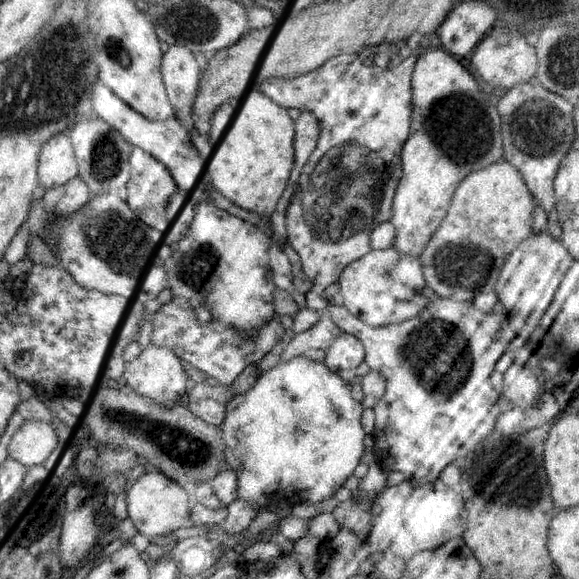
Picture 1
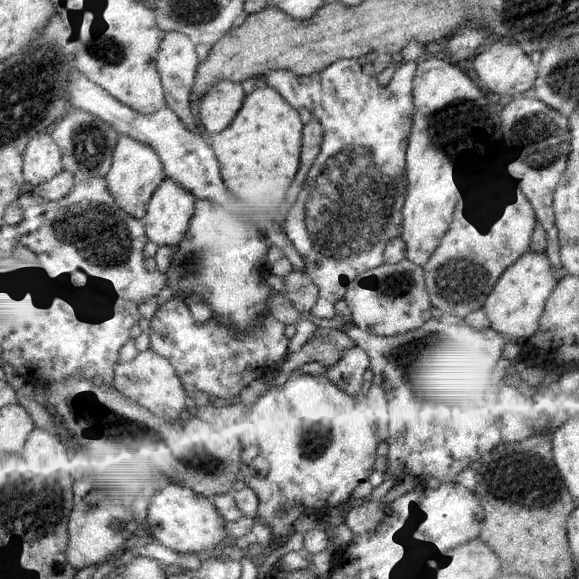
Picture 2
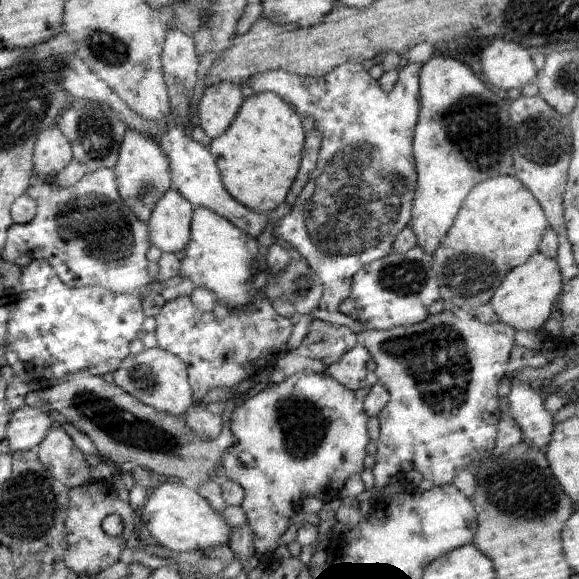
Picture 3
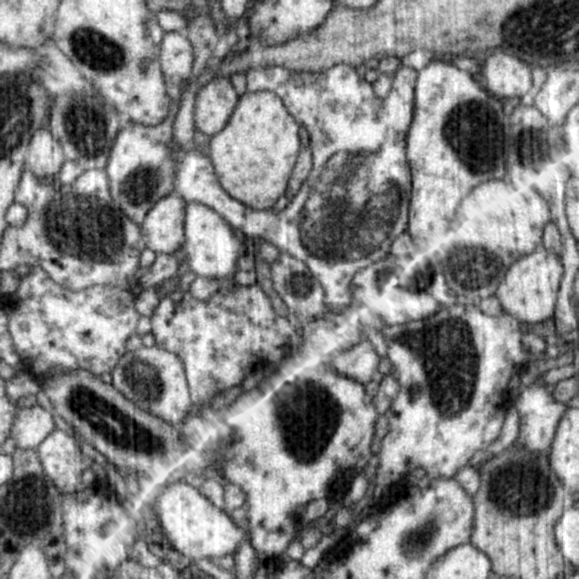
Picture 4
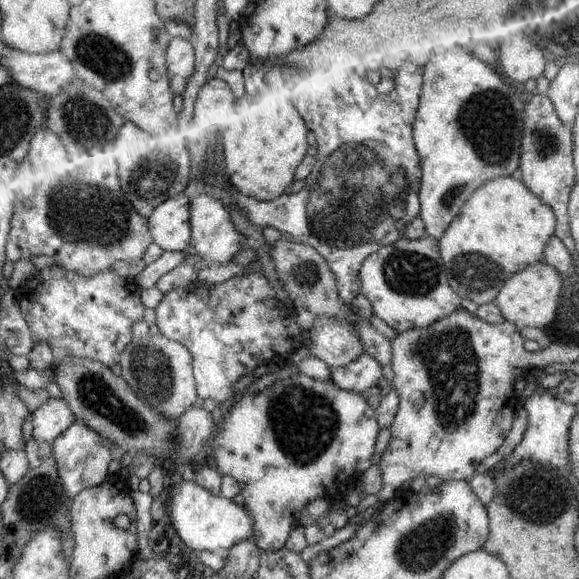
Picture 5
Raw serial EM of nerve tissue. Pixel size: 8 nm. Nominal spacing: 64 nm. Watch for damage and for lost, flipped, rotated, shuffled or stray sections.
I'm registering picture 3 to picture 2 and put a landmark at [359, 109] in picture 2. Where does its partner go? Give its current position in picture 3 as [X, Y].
[364, 109]

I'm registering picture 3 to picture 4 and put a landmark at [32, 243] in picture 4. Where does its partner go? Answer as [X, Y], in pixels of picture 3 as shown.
[38, 236]

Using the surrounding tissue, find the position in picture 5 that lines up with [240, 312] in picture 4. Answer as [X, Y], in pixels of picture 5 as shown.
[245, 306]

